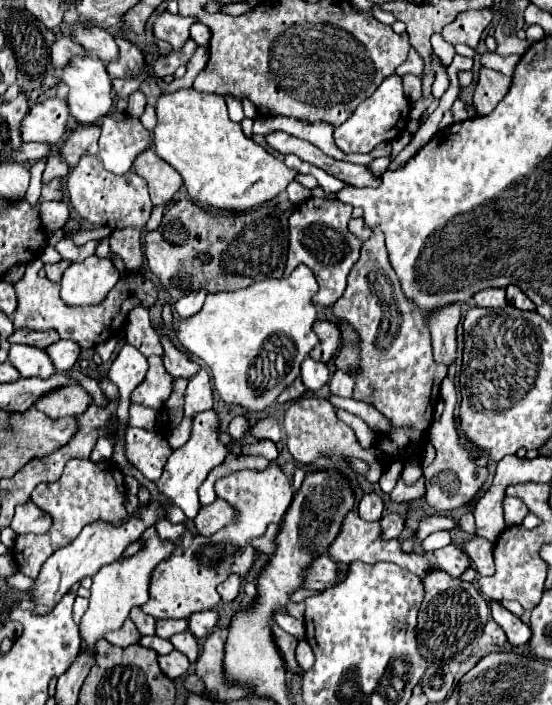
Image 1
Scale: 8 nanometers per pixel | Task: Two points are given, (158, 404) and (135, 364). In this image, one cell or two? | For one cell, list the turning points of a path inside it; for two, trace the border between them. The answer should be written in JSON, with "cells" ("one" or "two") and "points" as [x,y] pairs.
{"cells":"two","points":[[130,402],[132,392],[138,384],[144,381],[148,373],[149,364],[147,357]]}

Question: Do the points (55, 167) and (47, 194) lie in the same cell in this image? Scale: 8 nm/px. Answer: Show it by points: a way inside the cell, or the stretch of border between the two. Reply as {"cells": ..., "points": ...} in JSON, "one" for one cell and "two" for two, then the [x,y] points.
{"cells":"two","points":[[43,185],[48,184],[54,178],[60,178],[63,180]]}

